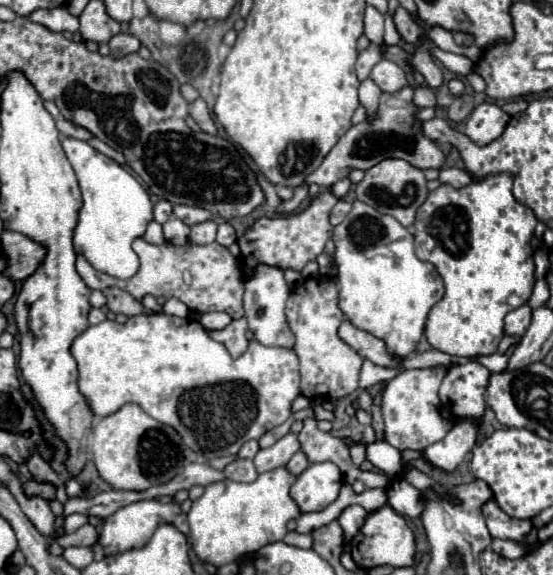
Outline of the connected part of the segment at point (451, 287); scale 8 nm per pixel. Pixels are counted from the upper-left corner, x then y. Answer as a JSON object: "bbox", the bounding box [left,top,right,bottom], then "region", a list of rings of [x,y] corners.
{"bbox":[413,173,537,357],"region":[[[499,173],[483,179],[481,183],[471,183],[463,189],[451,185],[439,185],[431,191],[419,207],[413,223],[415,233],[415,253],[421,261],[435,265],[445,283],[445,295],[435,303],[427,315],[425,337],[427,341],[449,355],[473,357],[473,355],[491,355],[497,351],[499,341],[503,339],[503,319],[515,307],[521,307],[531,297],[535,285],[535,265],[531,237],[537,225],[535,213],[517,203],[511,193],[513,177],[509,173]]]}

